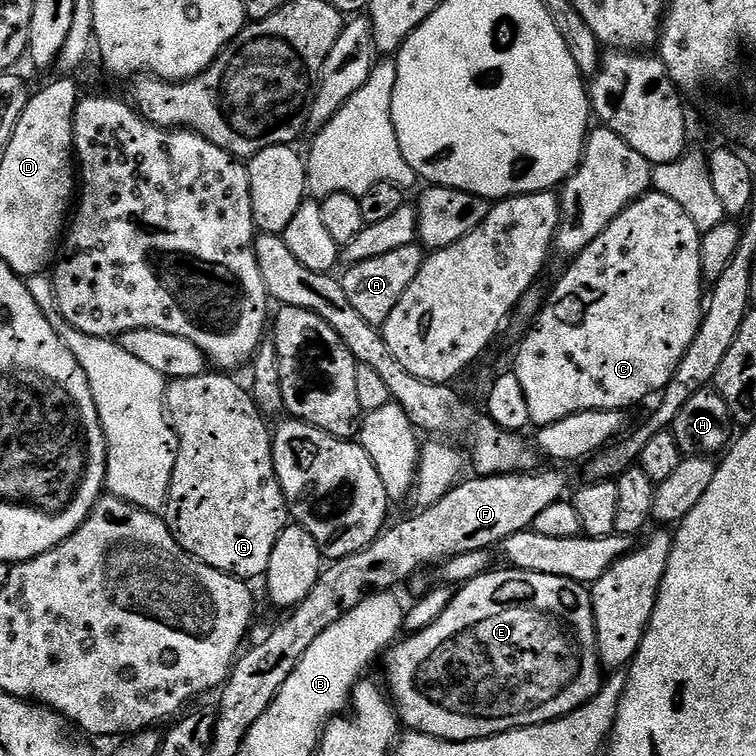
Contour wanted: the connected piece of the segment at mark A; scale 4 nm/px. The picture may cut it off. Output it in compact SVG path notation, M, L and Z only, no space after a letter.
M414 243L410 246L402 246L398 250L390 250L390 254L381 254L378 258L370 258L366 262L351 265L347 269L348 273L342 276L347 300L354 306L354 310L358 310L358 314L362 314L362 318L366 318L368 324L383 329L386 318L390 318L390 310L394 310L402 294L406 294L406 286L410 286L410 282L418 278L418 270L422 270L425 259L425 249L419 243Z

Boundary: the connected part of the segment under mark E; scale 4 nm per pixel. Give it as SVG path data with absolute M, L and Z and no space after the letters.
M504 566L504 569L483 572L478 578L463 585L453 598L452 604L443 605L442 611L430 626L421 632L405 635L403 639L392 645L386 653L388 660L387 691L395 705L396 715L405 729L421 732L439 740L484 740L487 736L497 736L515 728L529 728L545 724L551 720L560 720L563 716L571 716L574 710L584 707L589 700L595 698L602 687L602 665L596 645L596 627L594 626L594 610L592 594L585 585L574 582L570 578L554 578L554 574L534 574L521 568Z

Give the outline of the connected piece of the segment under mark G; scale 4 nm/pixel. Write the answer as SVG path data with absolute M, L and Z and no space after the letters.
M208 370L205 371L203 376L167 381L168 393L164 402L168 406L168 415L171 419L172 427L176 430L178 454L176 455L176 465L174 466L174 474L168 491L168 502L164 506L162 516L169 530L174 534L174 538L195 560L200 560L206 566L210 566L219 572L224 572L227 576L236 576L239 580L252 582L255 576L260 578L265 575L270 566L271 554L274 551L275 544L278 542L280 532L290 524L290 517L288 503L284 501L284 491L280 489L280 483L276 477L276 467L272 461L272 432L270 431L269 421L264 413L261 412L260 407L252 400L251 391L245 385L243 388L238 381L231 380L228 376L231 375L221 374L216 370Z

